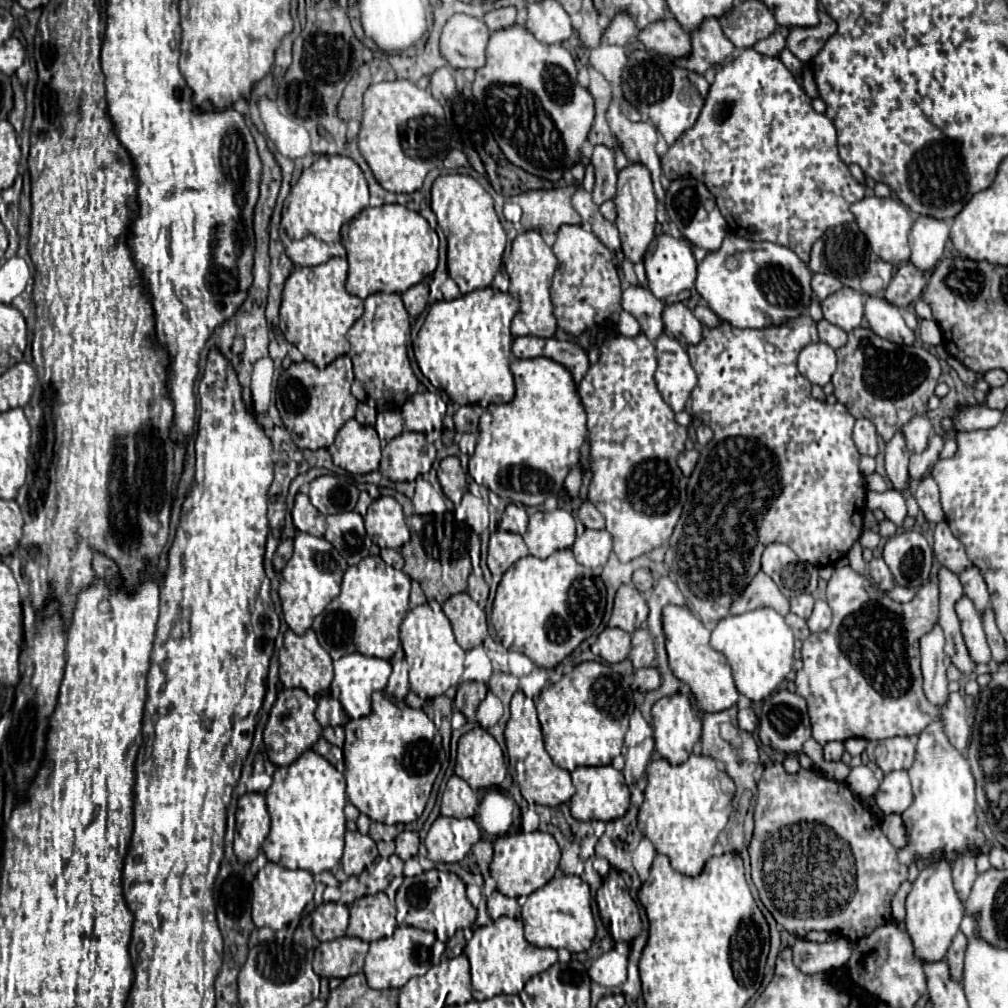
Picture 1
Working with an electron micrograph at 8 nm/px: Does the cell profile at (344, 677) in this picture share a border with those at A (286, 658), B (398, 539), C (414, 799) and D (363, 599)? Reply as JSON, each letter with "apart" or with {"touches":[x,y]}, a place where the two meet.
{"A":{"touches":[333,675]},"B":"apart","C":{"touches":[370,700]},"D":{"touches":[362,654]}}

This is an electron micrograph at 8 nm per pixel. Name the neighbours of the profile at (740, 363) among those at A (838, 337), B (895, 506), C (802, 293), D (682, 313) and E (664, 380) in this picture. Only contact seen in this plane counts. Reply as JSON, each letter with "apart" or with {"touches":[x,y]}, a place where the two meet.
{"A":{"touches":[817,331]},"B":{"touches":[865,499]},"C":{"touches":[762,328]},"D":{"touches":[700,340]},"E":{"touches":[694,371]}}

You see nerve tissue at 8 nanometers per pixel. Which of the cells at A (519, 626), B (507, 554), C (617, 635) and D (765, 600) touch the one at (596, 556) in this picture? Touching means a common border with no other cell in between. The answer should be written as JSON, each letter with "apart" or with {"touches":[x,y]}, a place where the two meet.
{"A":{"touches":[575,558]},"B":"apart","C":"apart","D":"apart"}

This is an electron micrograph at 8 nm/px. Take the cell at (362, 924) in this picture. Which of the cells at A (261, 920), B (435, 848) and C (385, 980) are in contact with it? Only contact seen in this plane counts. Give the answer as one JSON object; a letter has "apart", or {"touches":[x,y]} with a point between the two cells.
{"A":"apart","B":"apart","C":{"touches":[386,936]}}

